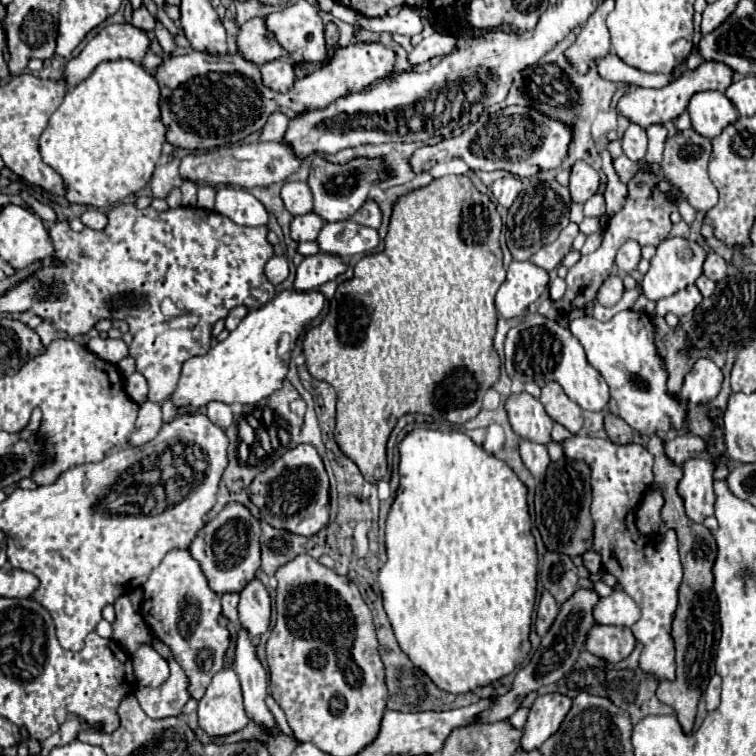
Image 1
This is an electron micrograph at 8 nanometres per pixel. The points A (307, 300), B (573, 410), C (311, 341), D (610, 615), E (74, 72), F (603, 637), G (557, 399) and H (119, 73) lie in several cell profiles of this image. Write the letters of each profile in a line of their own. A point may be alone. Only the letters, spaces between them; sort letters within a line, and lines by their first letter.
A
B G
C
D
E
F
H

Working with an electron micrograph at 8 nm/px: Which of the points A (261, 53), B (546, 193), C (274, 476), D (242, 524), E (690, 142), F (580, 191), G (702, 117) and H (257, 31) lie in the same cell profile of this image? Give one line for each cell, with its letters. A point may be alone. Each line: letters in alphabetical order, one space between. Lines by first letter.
A H
B
C
D
E
F
G

